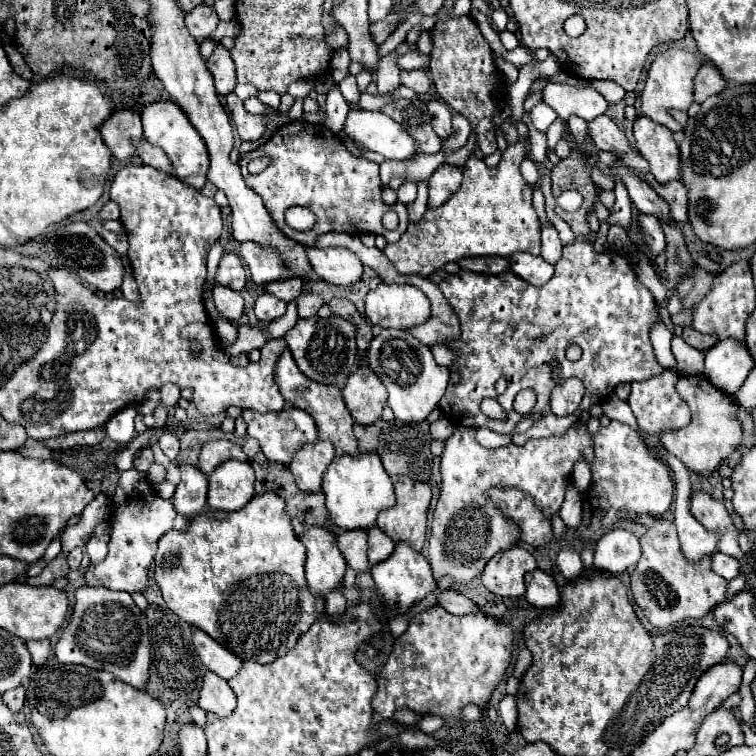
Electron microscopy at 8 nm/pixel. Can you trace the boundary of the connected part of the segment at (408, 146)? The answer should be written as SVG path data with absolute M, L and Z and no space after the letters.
M365 109L349 111L343 131L353 141L381 153L385 159L415 157L415 139L399 123L383 113L371 113Z

